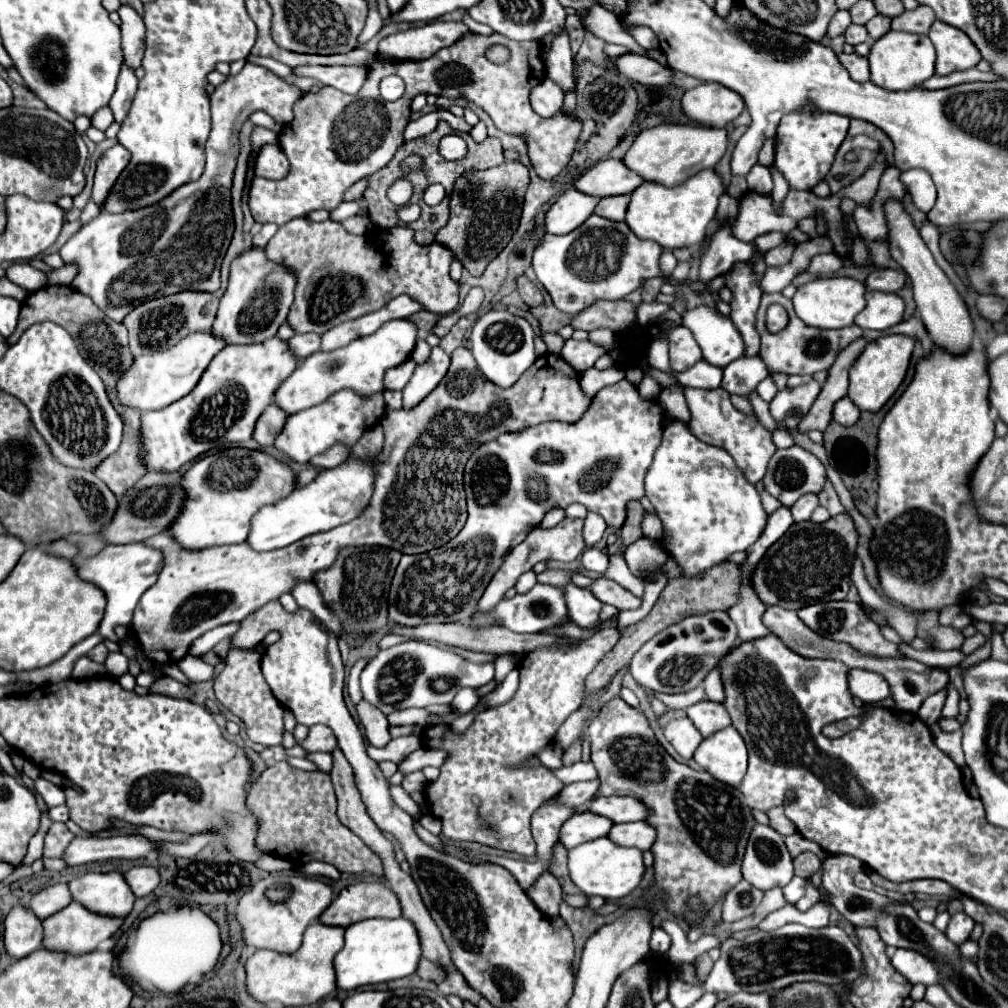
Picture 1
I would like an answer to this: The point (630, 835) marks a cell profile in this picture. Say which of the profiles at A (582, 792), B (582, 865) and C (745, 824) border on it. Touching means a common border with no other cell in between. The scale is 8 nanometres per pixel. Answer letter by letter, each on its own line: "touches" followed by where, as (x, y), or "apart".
A: apart
B: touches (623, 845)
C: touches (655, 830)

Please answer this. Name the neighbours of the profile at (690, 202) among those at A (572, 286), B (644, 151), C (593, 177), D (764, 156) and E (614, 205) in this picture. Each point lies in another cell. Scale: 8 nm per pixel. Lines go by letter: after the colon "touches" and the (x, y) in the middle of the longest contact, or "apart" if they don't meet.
A: touches (642, 238)
B: touches (679, 183)
C: touches (638, 186)
D: apart
E: touches (627, 207)

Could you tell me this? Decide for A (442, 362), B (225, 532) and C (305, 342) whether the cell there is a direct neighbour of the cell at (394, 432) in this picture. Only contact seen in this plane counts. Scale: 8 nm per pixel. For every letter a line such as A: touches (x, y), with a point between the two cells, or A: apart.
A: touches (433, 389)
B: touches (204, 546)
C: apart

